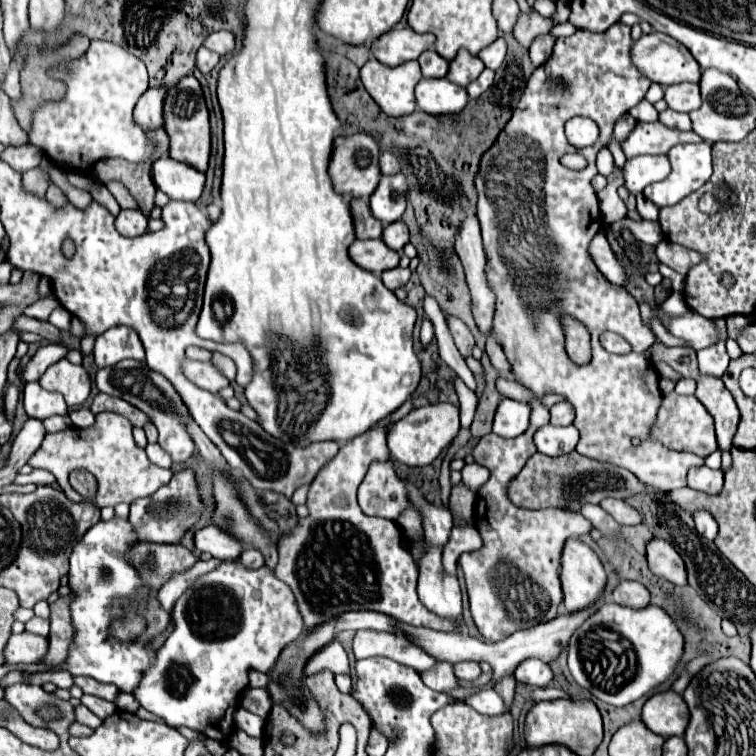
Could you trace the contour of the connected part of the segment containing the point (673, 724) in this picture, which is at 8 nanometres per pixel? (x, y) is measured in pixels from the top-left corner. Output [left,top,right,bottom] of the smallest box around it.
[642,691,690,737]

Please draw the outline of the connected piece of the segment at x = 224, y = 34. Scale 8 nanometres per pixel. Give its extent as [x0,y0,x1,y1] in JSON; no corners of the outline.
[204,31,234,55]

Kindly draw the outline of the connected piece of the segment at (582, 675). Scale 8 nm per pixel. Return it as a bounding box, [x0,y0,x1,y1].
[568,603,684,707]

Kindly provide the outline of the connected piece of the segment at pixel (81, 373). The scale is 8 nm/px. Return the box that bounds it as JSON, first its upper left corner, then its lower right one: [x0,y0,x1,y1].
[40,359,90,407]

